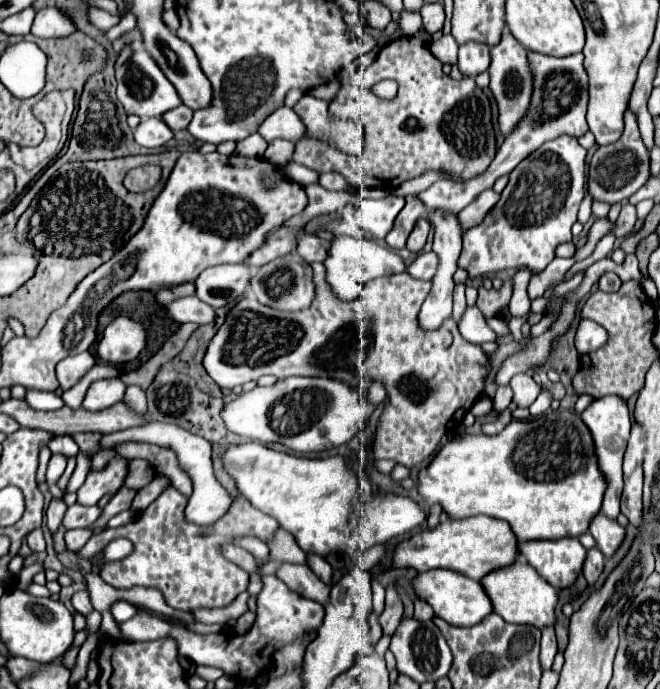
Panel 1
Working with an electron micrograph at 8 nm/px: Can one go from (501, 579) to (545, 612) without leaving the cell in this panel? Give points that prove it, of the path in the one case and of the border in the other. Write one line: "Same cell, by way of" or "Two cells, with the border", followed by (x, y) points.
Same cell, by way of (525, 596)

